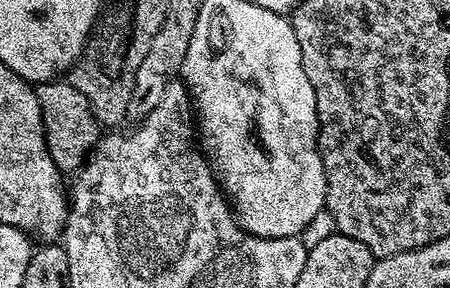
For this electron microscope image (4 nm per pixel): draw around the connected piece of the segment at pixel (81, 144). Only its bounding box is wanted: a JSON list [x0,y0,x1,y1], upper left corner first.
[34,79,101,175]

